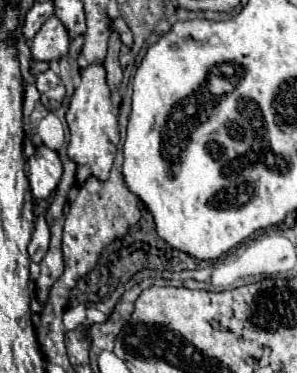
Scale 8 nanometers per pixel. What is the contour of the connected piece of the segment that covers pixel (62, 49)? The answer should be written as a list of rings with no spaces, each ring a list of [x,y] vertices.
[[[52,16],[42,24],[38,34],[30,42],[32,58],[36,62],[50,62],[54,58],[64,56],[68,52],[68,44],[70,44],[70,38],[66,28],[56,16]]]

